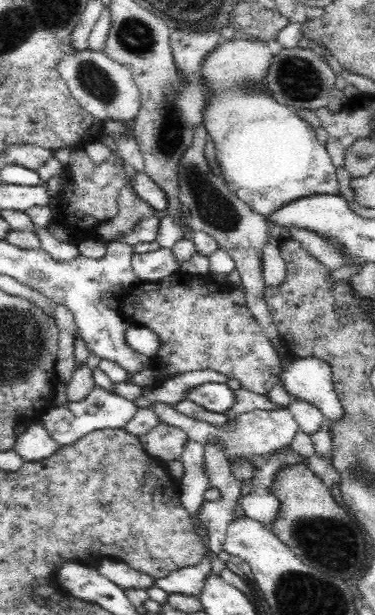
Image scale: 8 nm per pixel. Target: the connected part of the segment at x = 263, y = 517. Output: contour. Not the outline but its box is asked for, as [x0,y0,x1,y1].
[236,492,280,527]

